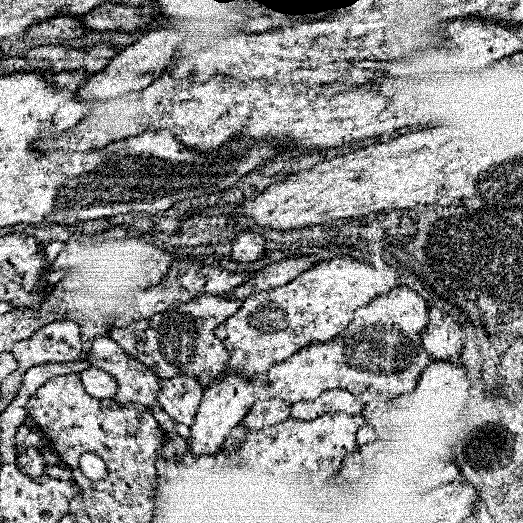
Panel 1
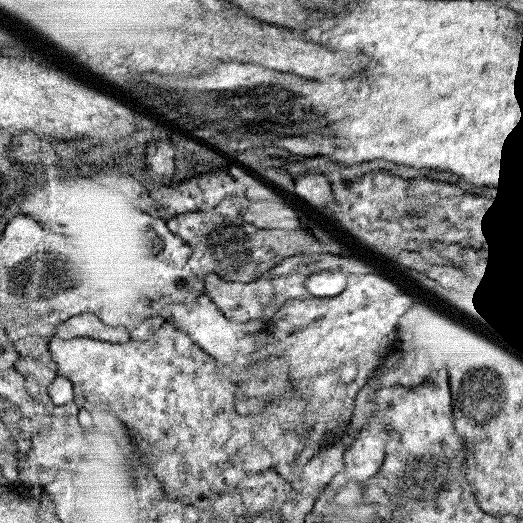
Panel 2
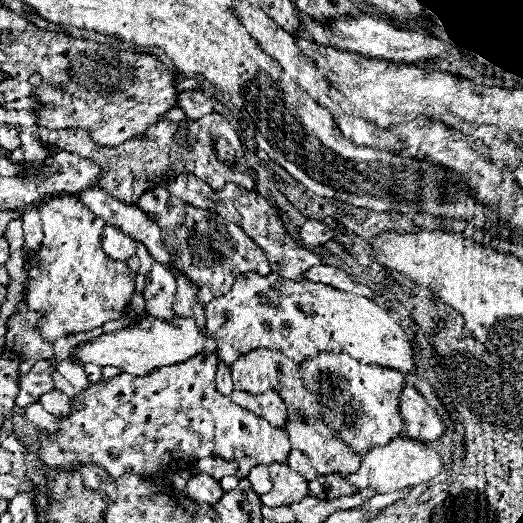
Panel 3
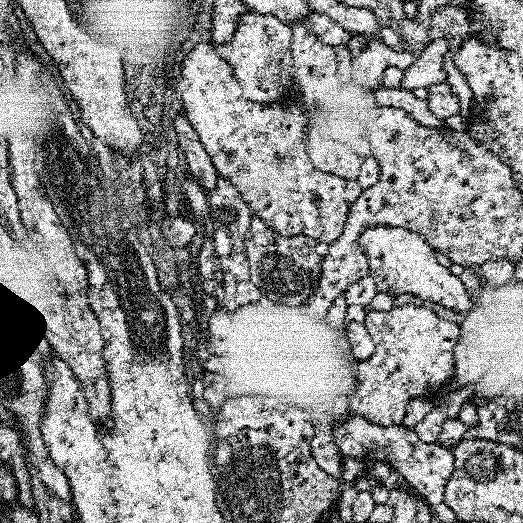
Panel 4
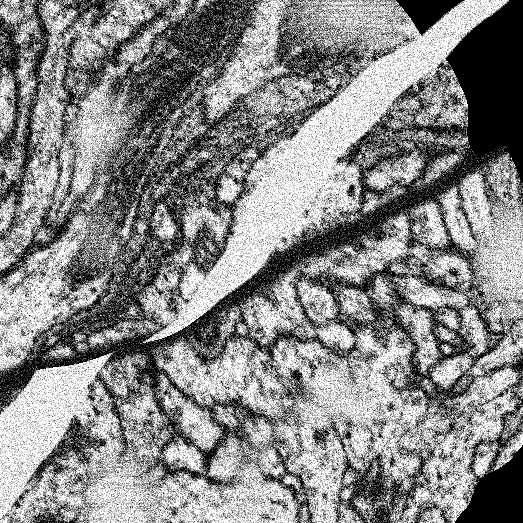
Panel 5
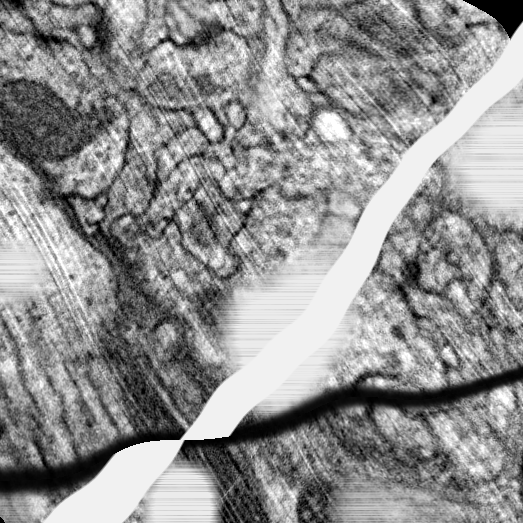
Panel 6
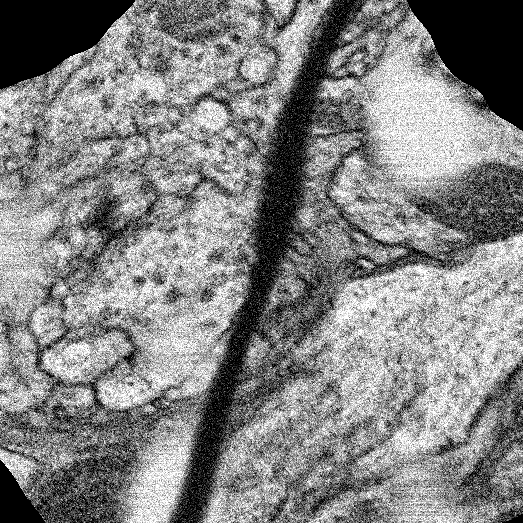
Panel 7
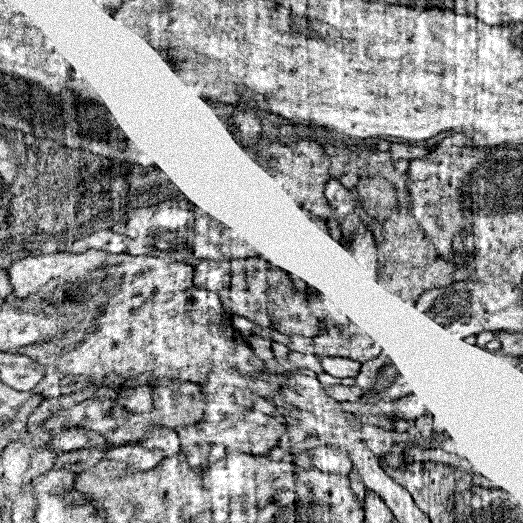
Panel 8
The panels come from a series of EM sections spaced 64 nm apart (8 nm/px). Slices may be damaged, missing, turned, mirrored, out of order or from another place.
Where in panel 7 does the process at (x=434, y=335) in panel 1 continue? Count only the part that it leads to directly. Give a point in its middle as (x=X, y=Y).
(x=63, y=404)

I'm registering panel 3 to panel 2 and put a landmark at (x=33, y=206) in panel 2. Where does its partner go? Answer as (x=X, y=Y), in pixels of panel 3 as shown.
(x=391, y=355)

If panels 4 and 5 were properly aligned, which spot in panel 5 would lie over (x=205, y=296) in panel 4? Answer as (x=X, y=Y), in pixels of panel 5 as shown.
(x=144, y=300)

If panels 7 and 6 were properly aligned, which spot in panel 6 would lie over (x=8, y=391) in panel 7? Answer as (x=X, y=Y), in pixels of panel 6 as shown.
(x=477, y=458)

